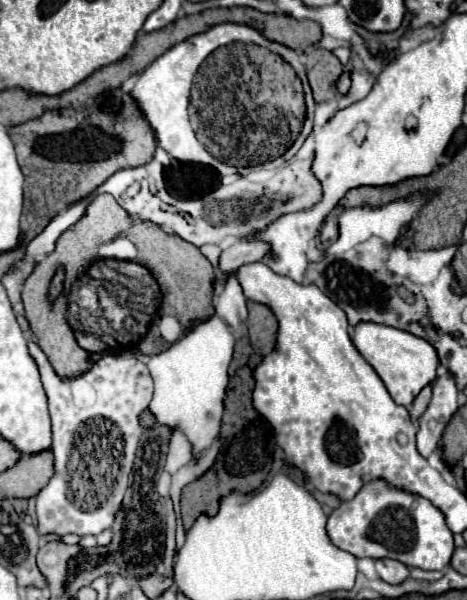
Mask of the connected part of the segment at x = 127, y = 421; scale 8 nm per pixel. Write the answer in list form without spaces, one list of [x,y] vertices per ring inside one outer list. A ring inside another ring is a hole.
[[[30,341],[28,345],[30,345],[30,355],[38,363],[42,383],[48,395],[50,417],[52,417],[52,453],[54,453],[54,477],[36,497],[38,533],[40,535],[76,533],[82,537],[98,535],[114,525],[114,515],[118,513],[118,507],[122,507],[122,499],[128,487],[128,475],[134,467],[134,455],[142,435],[138,417],[152,399],[150,371],[142,361],[134,359],[130,353],[106,353],[98,361],[94,361],[90,371],[64,379],[52,369],[48,357],[36,343]]]

